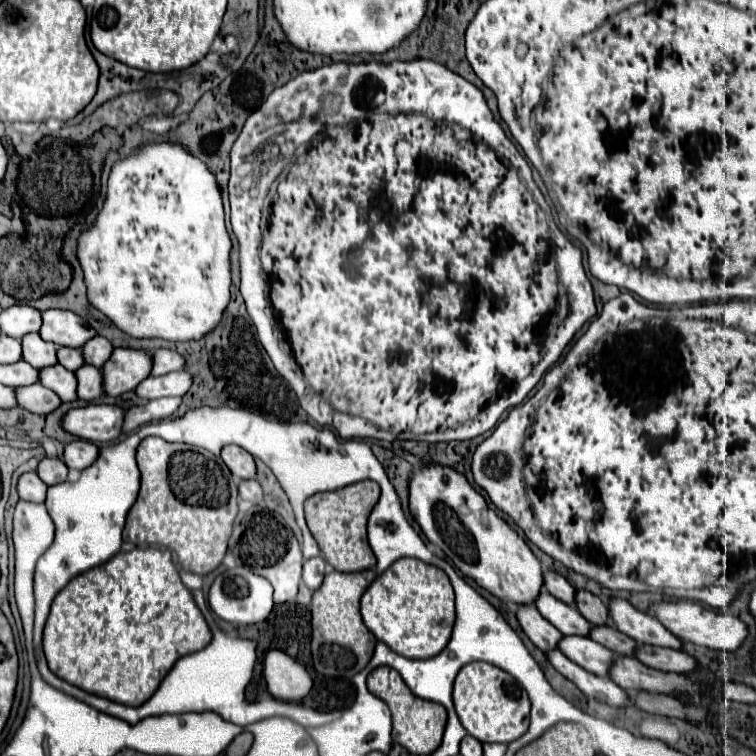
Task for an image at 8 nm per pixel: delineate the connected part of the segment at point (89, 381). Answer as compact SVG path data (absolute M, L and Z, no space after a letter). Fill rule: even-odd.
M80 366L76 374L76 380L78 380L78 388L76 388L76 394L80 400L94 400L102 394L102 374L98 368L94 366Z

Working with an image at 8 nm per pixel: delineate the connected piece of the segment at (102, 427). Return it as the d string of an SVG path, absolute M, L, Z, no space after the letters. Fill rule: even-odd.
M90 404L68 410L60 426L72 436L88 442L112 442L120 436L124 410L108 404Z

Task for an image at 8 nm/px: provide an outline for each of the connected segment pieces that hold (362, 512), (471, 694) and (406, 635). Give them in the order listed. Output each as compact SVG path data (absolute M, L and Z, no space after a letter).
M362 480L334 492L318 492L304 502L306 524L318 542L326 562L338 572L360 572L376 564L374 552L366 538L366 522L370 510L380 498L380 486L372 480Z
M470 662L460 668L454 680L454 708L466 732L480 742L508 744L528 730L530 700L524 688L502 668L488 662Z
M400 558L364 592L360 612L366 628L404 658L432 658L450 640L454 624L454 590L436 566L416 558Z

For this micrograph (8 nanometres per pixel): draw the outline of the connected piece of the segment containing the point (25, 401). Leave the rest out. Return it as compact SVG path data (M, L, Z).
M40 382L30 384L30 386L18 386L18 388L14 388L14 392L18 398L18 406L22 406L34 414L48 414L48 412L56 410L62 402L52 390L44 388Z

